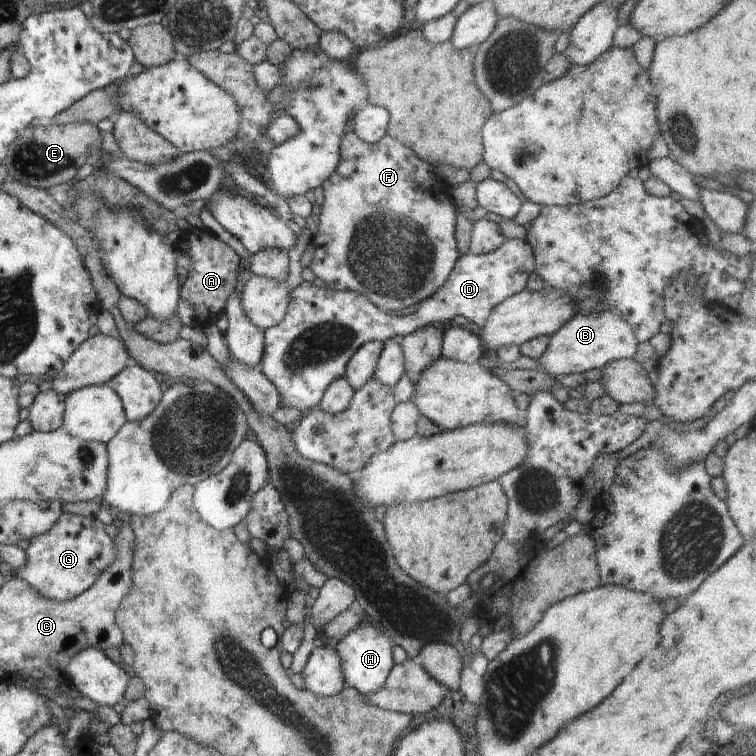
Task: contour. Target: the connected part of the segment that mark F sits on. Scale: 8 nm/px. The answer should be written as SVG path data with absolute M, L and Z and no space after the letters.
M347 129L345 134L339 138L339 141L338 165L334 173L322 185L324 188L324 202L322 202L320 216L316 217L320 222L318 222L318 234L312 238L314 242L314 258L309 268L314 272L316 278L320 278L326 284L326 287L334 291L348 290L362 294L382 311L402 311L404 308L429 298L434 294L435 290L444 286L448 276L450 276L454 266L457 264L460 258L456 241L457 208L453 205L450 198L446 196L446 192L442 188L436 188L440 180L436 171L434 171L436 168L428 164L428 162L420 160L410 149L410 146L402 144L402 142L398 141L398 138L385 135L379 142L368 144L358 138L352 130Z

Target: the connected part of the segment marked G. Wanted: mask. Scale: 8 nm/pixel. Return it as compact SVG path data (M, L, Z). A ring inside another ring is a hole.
M62 513L55 525L44 534L33 536L25 550L25 563L16 578L23 580L40 596L55 601L76 598L97 581L110 566L114 545L105 526L93 515Z

